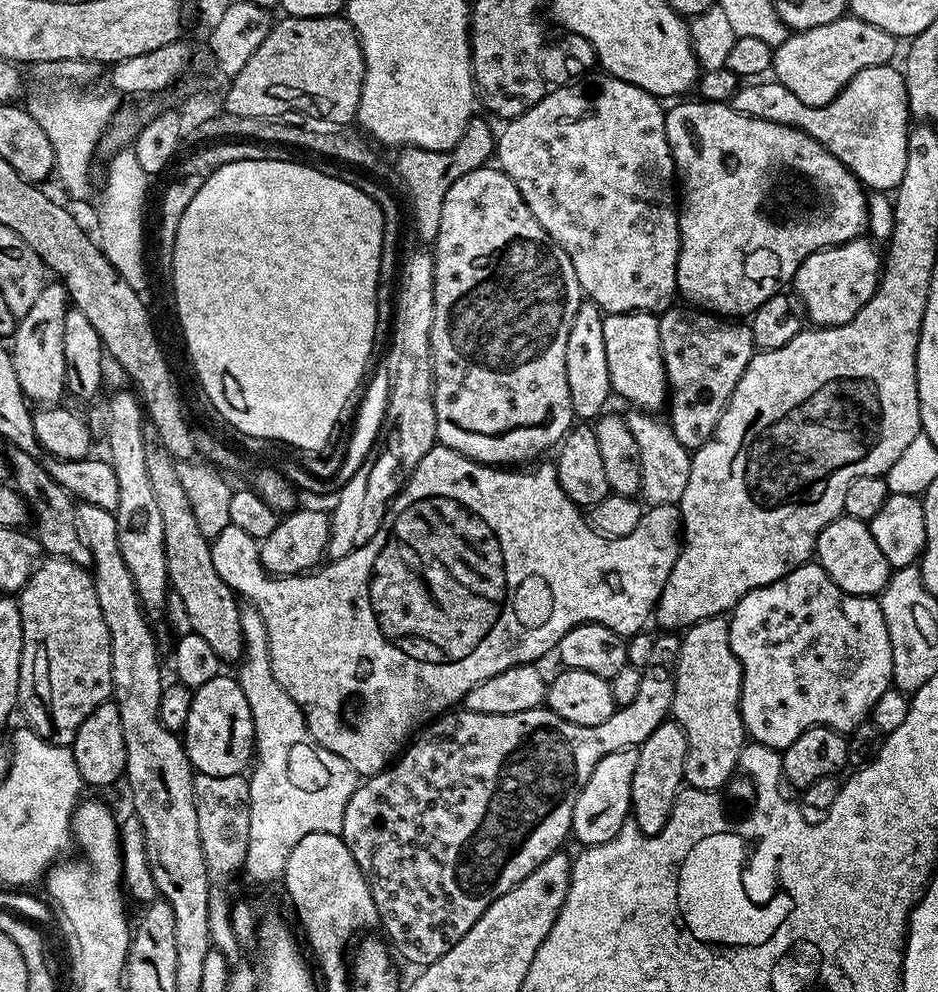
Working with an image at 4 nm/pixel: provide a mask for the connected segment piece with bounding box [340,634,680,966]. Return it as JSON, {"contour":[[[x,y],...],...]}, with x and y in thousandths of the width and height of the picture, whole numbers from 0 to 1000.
{"contour":[[[721,639],[704,640],[708,641],[698,642],[692,669],[682,678],[684,689],[680,692],[680,701],[677,702],[676,708],[672,708],[672,712],[666,714],[658,713],[657,717],[650,720],[650,724],[646,724],[646,728],[642,728],[638,732],[616,732],[612,728],[603,728],[603,724],[595,724],[595,720],[591,720],[583,712],[566,714],[552,720],[510,720],[498,716],[479,716],[459,727],[432,753],[421,769],[410,774],[409,777],[391,783],[381,793],[369,813],[362,842],[367,844],[373,861],[377,861],[377,869],[390,880],[390,886],[399,905],[399,913],[405,922],[407,936],[409,935],[408,943],[416,949],[417,955],[421,957],[424,964],[424,959],[426,959],[425,967],[428,969],[430,969],[429,967],[436,968],[439,972],[446,972],[445,974],[453,974],[471,966],[514,925],[515,919],[525,909],[533,902],[539,901],[545,895],[552,893],[562,882],[565,882],[578,869],[582,869],[592,859],[598,858],[599,851],[597,850],[603,845],[607,846],[610,837],[612,808],[616,804],[620,792],[625,792],[625,784],[629,784],[629,780],[633,780],[633,772],[638,772],[638,768],[642,768],[642,764],[646,764],[646,760],[655,760],[664,754],[681,755],[682,751],[689,748],[689,744],[693,744],[693,740],[697,740],[697,736],[701,736],[701,732],[706,732],[708,727],[713,725],[719,708],[721,663],[725,655],[725,641]]]}

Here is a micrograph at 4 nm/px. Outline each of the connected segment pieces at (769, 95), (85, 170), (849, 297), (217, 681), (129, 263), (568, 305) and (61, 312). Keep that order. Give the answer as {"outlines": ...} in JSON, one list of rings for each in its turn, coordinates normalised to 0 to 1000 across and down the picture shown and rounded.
{"outlines":[[[[940,66],[916,72],[890,100],[872,109],[859,107],[833,84],[817,82],[790,86],[777,101],[779,109],[800,118],[855,130],[889,154],[929,193],[951,194],[961,185],[972,116],[963,74],[956,68]]],[[[58,60],[47,63],[37,70],[39,89],[35,91],[34,98],[28,102],[30,113],[41,119],[41,127],[49,131],[49,139],[53,139],[53,147],[58,147],[58,159],[60,168],[58,170],[59,180],[64,180],[64,185],[72,194],[90,194],[94,190],[94,176],[98,173],[98,156],[102,148],[108,148],[111,134],[115,132],[125,112],[125,94],[119,91],[115,93],[101,93],[98,89],[81,89],[84,81],[98,81],[102,77],[103,70],[92,60]]],[[[914,240],[888,250],[872,252],[855,263],[842,286],[843,289],[849,289],[846,298],[856,318],[860,322],[862,319],[867,328],[888,331],[904,327],[910,317],[915,317],[915,313],[919,313],[919,308],[928,304],[938,287],[940,254],[936,251],[938,250],[929,241]]],[[[233,679],[206,697],[203,724],[198,724],[194,749],[196,758],[210,779],[215,781],[259,779],[271,762],[272,741],[267,708],[262,708],[262,700],[258,700],[255,684],[247,682],[246,685],[241,679]]],[[[128,151],[120,157],[124,158],[115,165],[115,174],[111,177],[111,195],[107,198],[107,211],[102,214],[102,230],[107,233],[104,245],[117,268],[122,268],[122,272],[126,272],[126,276],[139,284],[144,294],[152,295],[158,286],[158,270],[154,267],[154,205],[158,202],[160,178],[151,171],[151,167],[147,167],[144,152]]],[[[517,167],[488,179],[488,183],[480,188],[475,204],[471,204],[471,220],[463,243],[463,261],[463,325],[456,340],[461,350],[461,400],[466,445],[472,451],[507,464],[511,468],[526,470],[559,470],[576,462],[570,460],[579,456],[587,457],[612,427],[608,389],[603,385],[603,341],[608,341],[612,317],[616,317],[620,295],[616,276],[612,276],[612,268],[603,252],[599,252],[599,248],[595,248],[595,244],[591,244],[591,240],[578,232],[574,220],[565,216],[565,208],[561,208],[546,180],[534,173],[532,168]]],[[[63,284],[48,285],[45,296],[41,296],[41,301],[36,303],[36,308],[26,319],[20,320],[17,334],[11,343],[11,358],[13,368],[19,377],[19,385],[27,400],[31,404],[47,403],[48,408],[55,409],[61,406],[64,398],[70,395],[70,357],[66,357],[66,329],[70,317],[75,313],[72,292]]]]}

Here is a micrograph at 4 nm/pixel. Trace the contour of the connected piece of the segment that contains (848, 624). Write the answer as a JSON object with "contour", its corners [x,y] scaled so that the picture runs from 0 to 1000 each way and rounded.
{"contour":[[[862,567],[845,577],[839,577],[832,585],[812,591],[808,595],[800,595],[778,618],[776,625],[776,638],[778,639],[778,655],[783,663],[787,663],[791,675],[791,692],[789,693],[789,719],[793,729],[794,739],[805,749],[816,750],[828,756],[835,756],[851,744],[860,734],[887,734],[890,738],[906,739],[922,729],[930,721],[932,708],[940,704],[940,700],[951,690],[951,656],[949,655],[949,639],[945,631],[945,623],[938,614],[938,607],[934,601],[912,601],[898,595],[876,575],[873,568]]]}

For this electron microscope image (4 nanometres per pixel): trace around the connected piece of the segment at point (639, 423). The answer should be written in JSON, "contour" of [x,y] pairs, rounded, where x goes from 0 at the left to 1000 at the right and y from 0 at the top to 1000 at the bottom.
{"contour":[[[674,413],[671,416],[668,416],[667,422],[672,429],[672,438],[676,438],[676,446],[680,446],[683,463],[681,495],[684,497],[686,503],[688,505],[691,503],[692,509],[724,509],[727,498],[731,498],[731,486],[736,486],[738,456],[731,450],[727,450],[727,446],[723,446],[723,442],[719,442],[719,433],[711,422],[681,413]]]}

